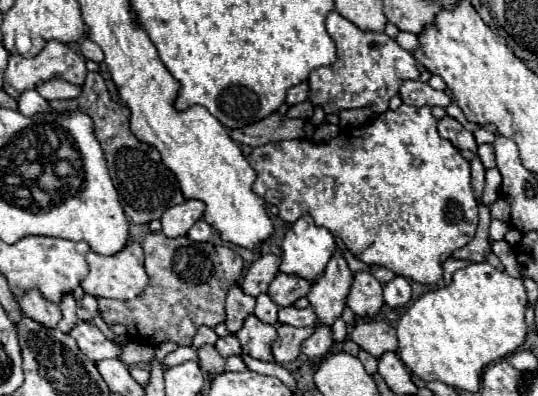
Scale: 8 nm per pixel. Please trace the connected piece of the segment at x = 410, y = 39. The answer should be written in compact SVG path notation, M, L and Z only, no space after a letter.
M398 33L396 43L398 43L402 49L406 49L406 51L412 53L412 51L418 47L418 37L416 37L414 33Z

